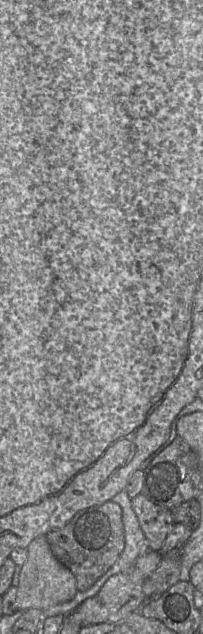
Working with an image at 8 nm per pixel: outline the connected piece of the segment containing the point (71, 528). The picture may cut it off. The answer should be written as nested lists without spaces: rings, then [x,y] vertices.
[[[109,500],[80,510],[64,527],[45,536],[54,556],[75,576],[78,591],[86,591],[107,572],[124,550],[122,508]]]

